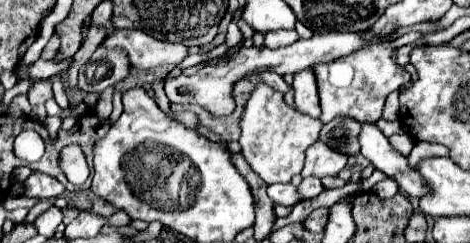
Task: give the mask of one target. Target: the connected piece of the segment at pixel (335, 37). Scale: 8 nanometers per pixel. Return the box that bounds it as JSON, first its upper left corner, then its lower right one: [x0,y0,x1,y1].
[165,31,365,117]

